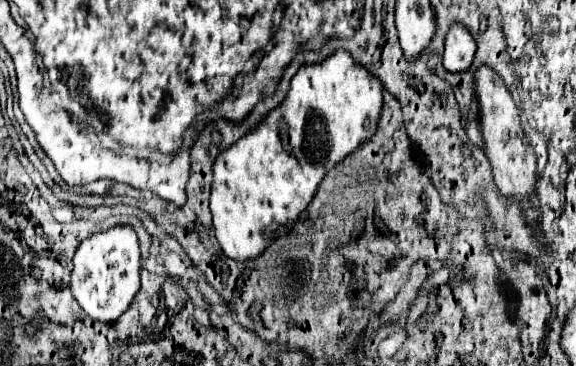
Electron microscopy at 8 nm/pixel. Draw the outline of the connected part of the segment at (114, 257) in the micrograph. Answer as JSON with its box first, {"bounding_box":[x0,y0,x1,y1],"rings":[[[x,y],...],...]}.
{"bounding_box":[71,225,141,321],"rings":[[[117,225],[107,229],[105,233],[95,233],[79,243],[73,255],[71,291],[75,301],[91,319],[115,321],[135,299],[139,291],[139,273],[141,255],[137,233],[129,225]]]}

